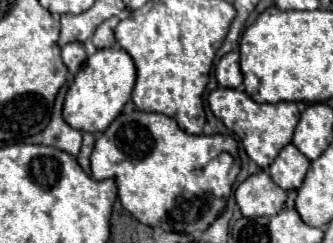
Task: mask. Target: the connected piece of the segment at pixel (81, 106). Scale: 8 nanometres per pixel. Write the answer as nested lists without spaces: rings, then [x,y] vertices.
[[[122,48],[96,50],[80,68],[80,72],[76,74],[74,82],[66,92],[64,108],[62,108],[64,120],[72,128],[82,132],[90,132],[90,134],[104,132],[108,124],[122,112],[124,104],[130,100],[134,82],[136,82],[136,68],[126,50]]]

